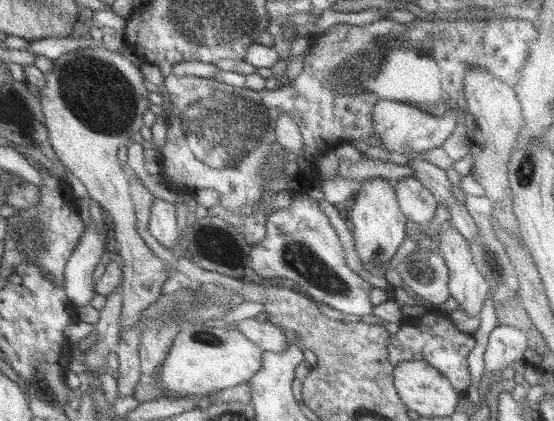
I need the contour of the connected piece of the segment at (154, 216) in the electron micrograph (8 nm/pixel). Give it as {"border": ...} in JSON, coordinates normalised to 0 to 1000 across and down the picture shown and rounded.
{"border":[[[274,468],[274,482],[267,492],[267,525],[264,539],[267,553],[282,568],[296,591],[316,594],[321,577],[318,544],[318,485],[300,480],[289,470]]]}

